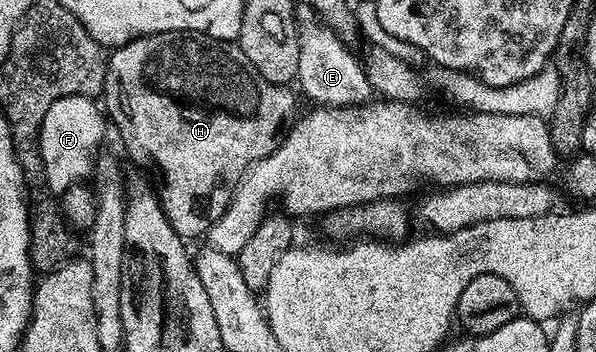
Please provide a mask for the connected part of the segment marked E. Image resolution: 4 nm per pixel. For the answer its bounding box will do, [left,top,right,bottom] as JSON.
[295,21,375,108]

